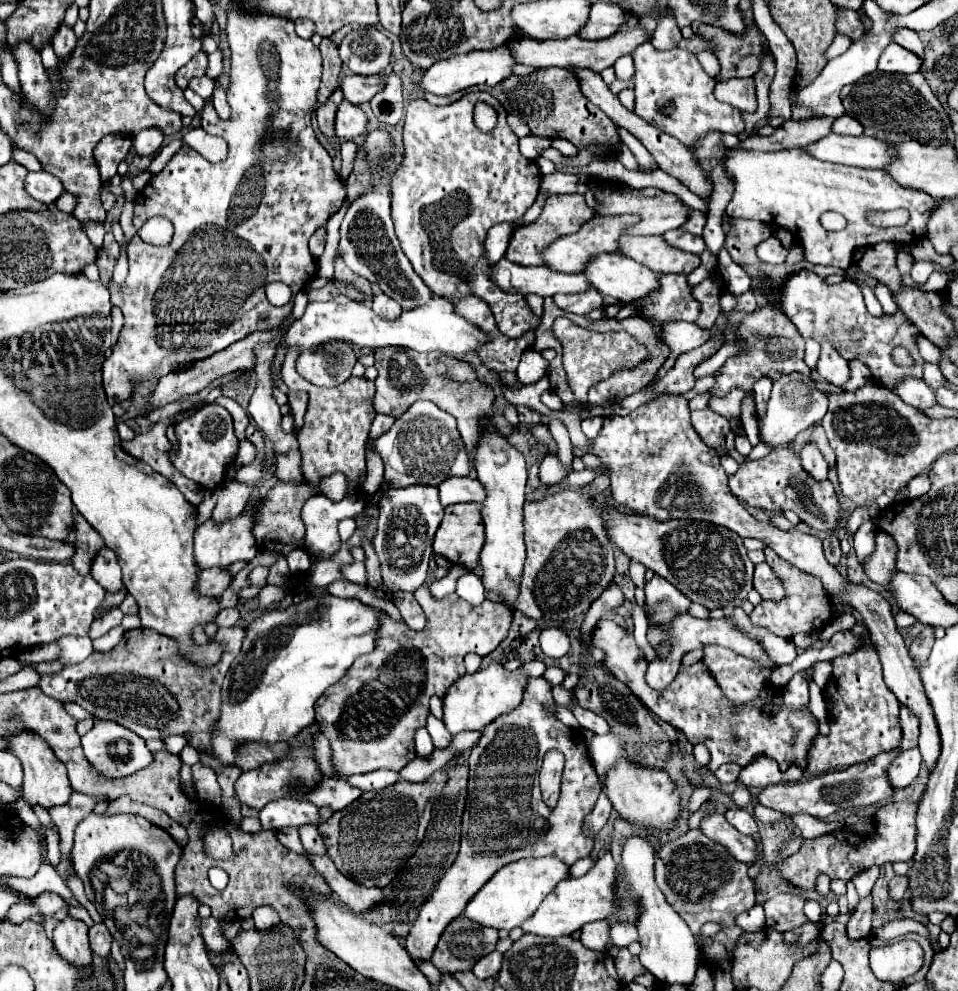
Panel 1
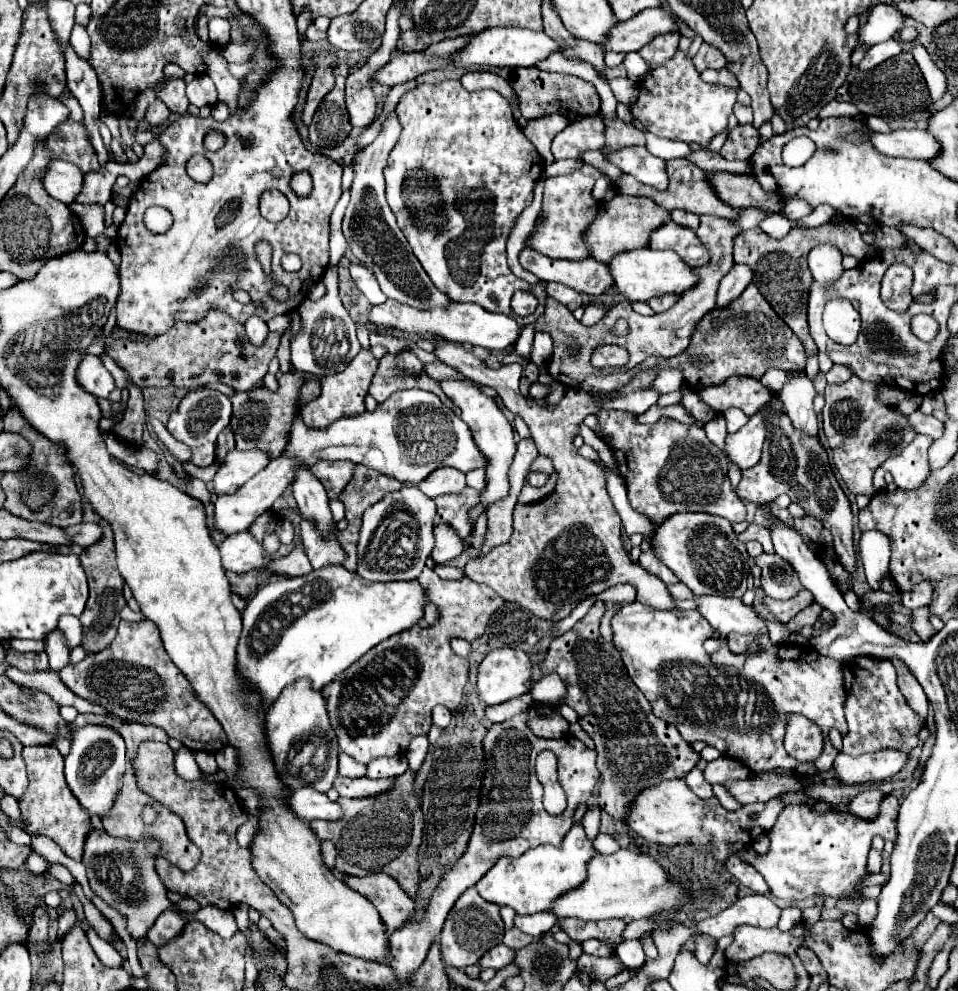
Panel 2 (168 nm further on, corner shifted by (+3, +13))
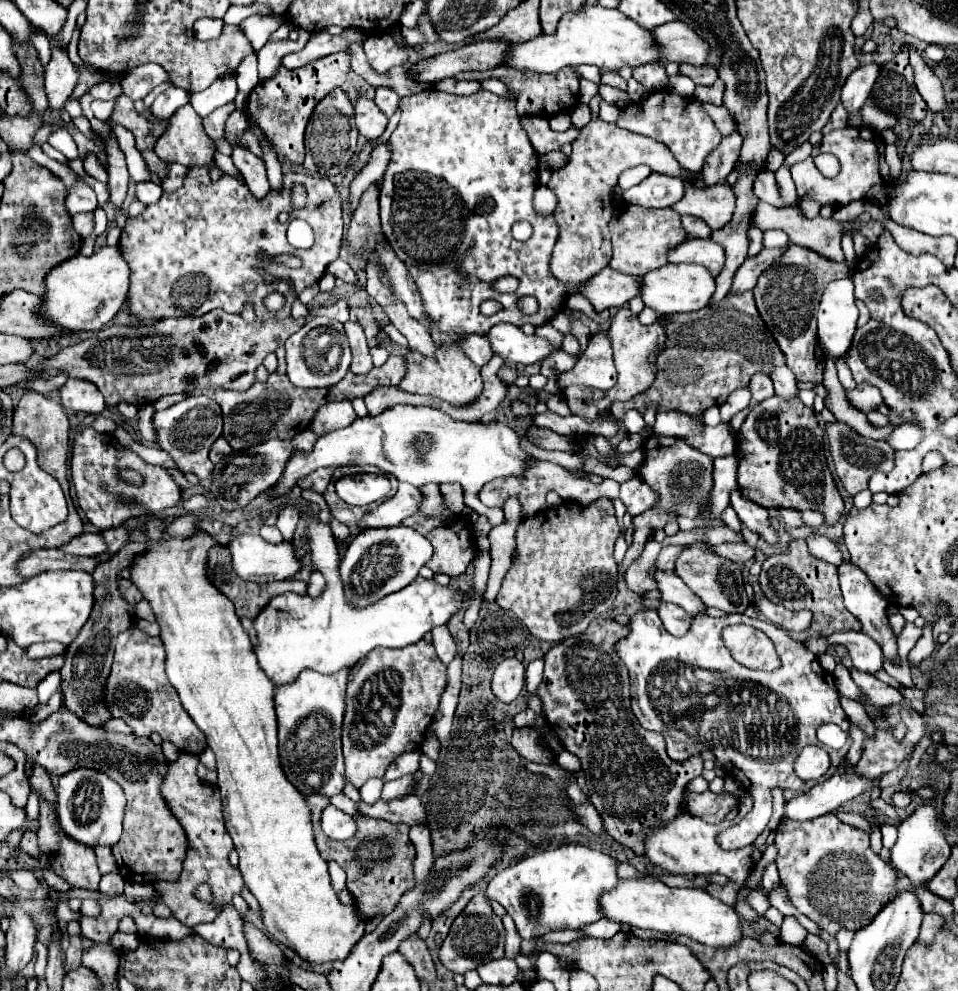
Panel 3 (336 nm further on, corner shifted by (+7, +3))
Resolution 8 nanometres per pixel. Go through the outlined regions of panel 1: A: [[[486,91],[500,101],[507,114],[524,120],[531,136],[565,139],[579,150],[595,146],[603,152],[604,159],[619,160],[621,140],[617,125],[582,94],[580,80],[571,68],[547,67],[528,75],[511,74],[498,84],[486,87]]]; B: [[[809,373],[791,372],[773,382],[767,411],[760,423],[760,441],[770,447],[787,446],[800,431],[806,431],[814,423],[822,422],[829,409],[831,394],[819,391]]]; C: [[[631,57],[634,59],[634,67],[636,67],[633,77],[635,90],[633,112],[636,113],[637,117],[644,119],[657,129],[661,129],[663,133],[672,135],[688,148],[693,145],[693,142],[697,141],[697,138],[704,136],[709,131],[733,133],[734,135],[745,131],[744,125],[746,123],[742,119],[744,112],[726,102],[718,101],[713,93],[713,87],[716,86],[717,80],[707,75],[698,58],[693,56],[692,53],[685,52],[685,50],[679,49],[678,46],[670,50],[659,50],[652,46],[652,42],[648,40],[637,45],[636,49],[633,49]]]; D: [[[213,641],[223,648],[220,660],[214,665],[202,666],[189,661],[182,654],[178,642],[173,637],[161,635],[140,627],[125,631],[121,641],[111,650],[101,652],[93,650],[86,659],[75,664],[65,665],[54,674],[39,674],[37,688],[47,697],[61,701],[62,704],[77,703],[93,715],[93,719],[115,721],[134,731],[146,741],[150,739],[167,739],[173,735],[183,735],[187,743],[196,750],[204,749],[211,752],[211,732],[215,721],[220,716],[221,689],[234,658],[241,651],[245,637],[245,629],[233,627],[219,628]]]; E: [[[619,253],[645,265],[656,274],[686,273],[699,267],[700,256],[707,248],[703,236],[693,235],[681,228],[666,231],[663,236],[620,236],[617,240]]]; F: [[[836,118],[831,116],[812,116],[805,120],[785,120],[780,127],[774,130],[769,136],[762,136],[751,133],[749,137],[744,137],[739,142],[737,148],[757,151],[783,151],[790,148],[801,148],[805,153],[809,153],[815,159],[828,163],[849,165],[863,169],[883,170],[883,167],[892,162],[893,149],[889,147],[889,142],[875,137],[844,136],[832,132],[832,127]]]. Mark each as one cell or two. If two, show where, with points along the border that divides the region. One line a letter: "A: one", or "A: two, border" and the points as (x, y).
A: one
B: one
C: one
D: one
E: two, border (663, 236), (662, 238), (672, 247), (680, 248), (685, 252), (692, 252), (698, 256)
F: two, border (831, 132), (805, 144), (801, 148)

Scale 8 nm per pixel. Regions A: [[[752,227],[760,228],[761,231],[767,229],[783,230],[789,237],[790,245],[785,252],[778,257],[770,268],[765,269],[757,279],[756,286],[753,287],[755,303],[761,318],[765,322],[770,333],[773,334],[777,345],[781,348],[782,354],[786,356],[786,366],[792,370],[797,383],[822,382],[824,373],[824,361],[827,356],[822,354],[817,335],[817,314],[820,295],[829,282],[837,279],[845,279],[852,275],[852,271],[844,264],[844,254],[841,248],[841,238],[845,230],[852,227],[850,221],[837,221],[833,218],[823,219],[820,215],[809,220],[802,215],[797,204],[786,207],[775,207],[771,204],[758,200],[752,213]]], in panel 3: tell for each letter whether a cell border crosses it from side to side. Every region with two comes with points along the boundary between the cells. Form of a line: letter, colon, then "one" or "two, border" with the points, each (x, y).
A: two, border (790, 244), (795, 243), (814, 249), (822, 256), (843, 263)

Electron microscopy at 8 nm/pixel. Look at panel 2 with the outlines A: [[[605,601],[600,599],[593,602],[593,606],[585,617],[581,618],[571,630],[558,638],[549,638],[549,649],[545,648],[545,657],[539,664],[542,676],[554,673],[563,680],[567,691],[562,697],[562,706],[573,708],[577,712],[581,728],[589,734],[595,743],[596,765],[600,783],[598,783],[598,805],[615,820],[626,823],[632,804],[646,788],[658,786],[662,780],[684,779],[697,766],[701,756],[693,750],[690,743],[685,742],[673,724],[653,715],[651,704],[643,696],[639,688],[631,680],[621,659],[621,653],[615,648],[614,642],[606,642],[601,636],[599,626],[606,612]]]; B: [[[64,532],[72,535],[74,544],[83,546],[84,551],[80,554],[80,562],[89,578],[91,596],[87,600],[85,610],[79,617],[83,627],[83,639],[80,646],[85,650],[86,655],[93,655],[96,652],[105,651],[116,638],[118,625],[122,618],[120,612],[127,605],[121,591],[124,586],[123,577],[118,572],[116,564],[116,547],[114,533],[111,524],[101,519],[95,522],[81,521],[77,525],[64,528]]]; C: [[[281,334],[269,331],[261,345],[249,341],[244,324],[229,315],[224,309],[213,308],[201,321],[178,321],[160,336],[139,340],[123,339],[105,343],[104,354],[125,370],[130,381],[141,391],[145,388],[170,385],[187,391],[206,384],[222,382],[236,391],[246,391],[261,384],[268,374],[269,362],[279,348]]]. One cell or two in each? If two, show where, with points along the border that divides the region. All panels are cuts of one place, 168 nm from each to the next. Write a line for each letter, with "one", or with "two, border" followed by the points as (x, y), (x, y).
A: one
B: two, border (98, 521), (103, 534), (100, 539), (85, 548)
C: one

